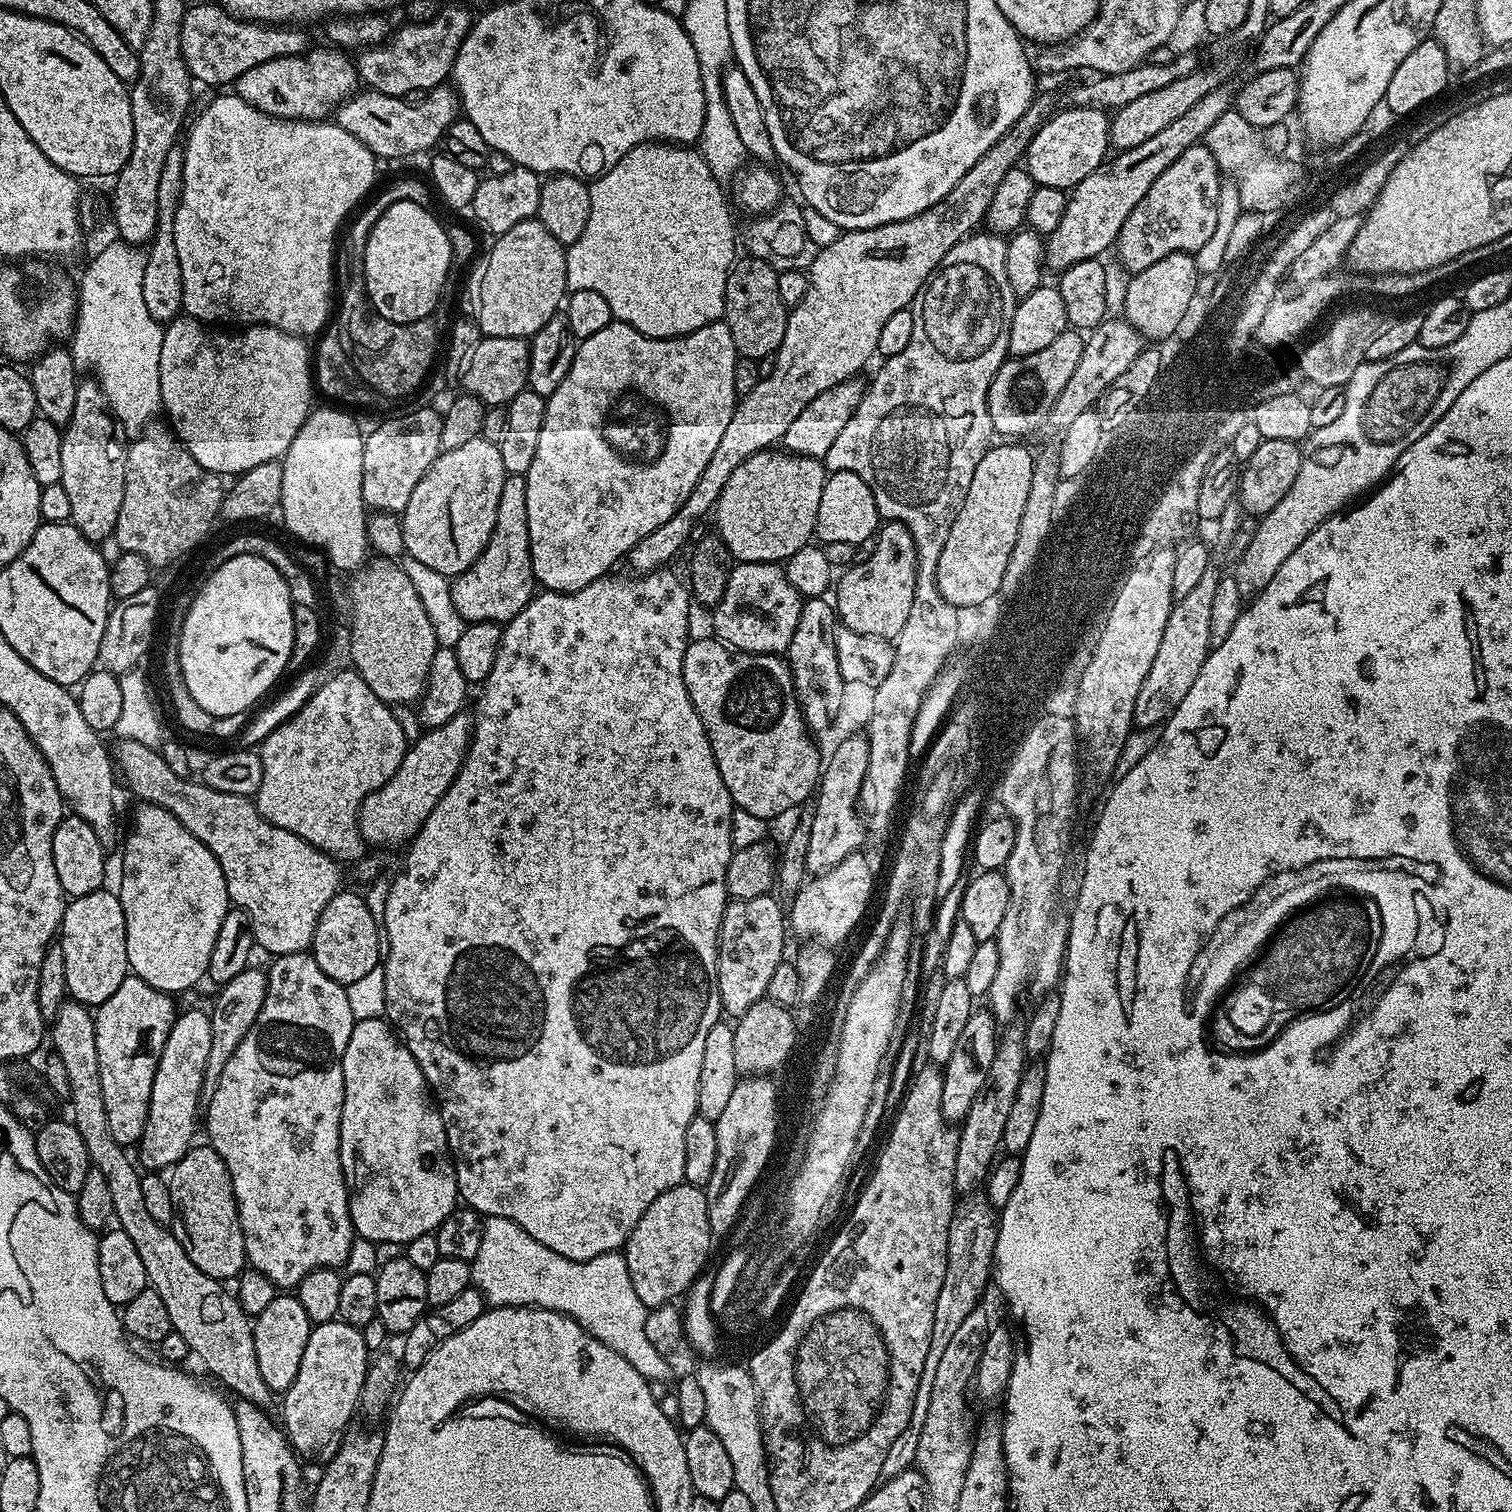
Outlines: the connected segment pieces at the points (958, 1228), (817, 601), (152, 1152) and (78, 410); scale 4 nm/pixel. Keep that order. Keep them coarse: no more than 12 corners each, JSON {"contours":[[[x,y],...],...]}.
{"contours":[[[987,1195],[952,1212],[946,1278],[910,1422],[881,1481],[916,1463],[934,1374],[994,1272],[998,1212]],[[800,605],[786,653],[800,713],[813,733],[841,705],[836,609]],[[205,1009],[172,1023],[138,1145],[145,1169],[193,1147],[210,1055]],[[95,379],[62,431],[70,522],[115,533],[126,433]]]}

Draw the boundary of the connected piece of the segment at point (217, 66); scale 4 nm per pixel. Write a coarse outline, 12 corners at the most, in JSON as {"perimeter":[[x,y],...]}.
{"perimeter":[[189,3],[182,58],[193,81],[309,51],[303,27]]}

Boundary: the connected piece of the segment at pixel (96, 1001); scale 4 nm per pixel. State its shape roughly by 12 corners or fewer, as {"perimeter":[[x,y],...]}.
{"perimeter":[[115,891],[67,901],[68,995],[98,1006],[130,975]]}

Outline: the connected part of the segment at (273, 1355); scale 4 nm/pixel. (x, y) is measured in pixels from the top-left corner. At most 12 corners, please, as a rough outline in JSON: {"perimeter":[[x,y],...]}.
{"perimeter":[[277,1294],[254,1318],[254,1354],[273,1394],[294,1382],[313,1327]]}

